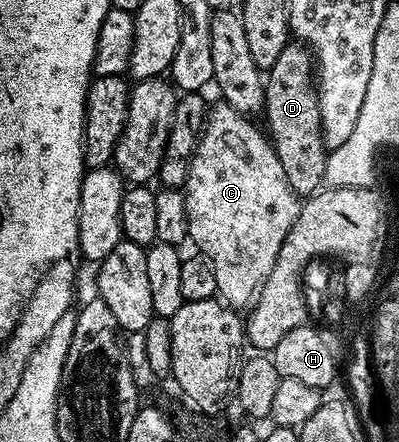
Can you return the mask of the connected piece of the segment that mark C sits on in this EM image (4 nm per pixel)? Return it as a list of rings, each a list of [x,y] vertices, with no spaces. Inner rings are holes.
[[[218,100],[214,106],[209,107],[206,116],[206,125],[200,131],[198,146],[194,149],[194,154],[190,158],[190,171],[186,173],[186,185],[184,193],[186,195],[186,229],[189,241],[195,242],[197,249],[210,259],[212,268],[216,272],[216,284],[221,301],[231,308],[246,308],[253,303],[257,293],[262,289],[263,282],[272,272],[272,264],[276,264],[276,256],[280,256],[280,244],[284,244],[284,236],[292,228],[292,224],[298,218],[300,209],[299,195],[288,184],[288,176],[284,176],[284,168],[280,168],[280,160],[276,156],[273,146],[270,145],[269,137],[261,129],[253,126],[251,119],[245,114],[241,114],[236,108],[232,108],[227,102]]]

